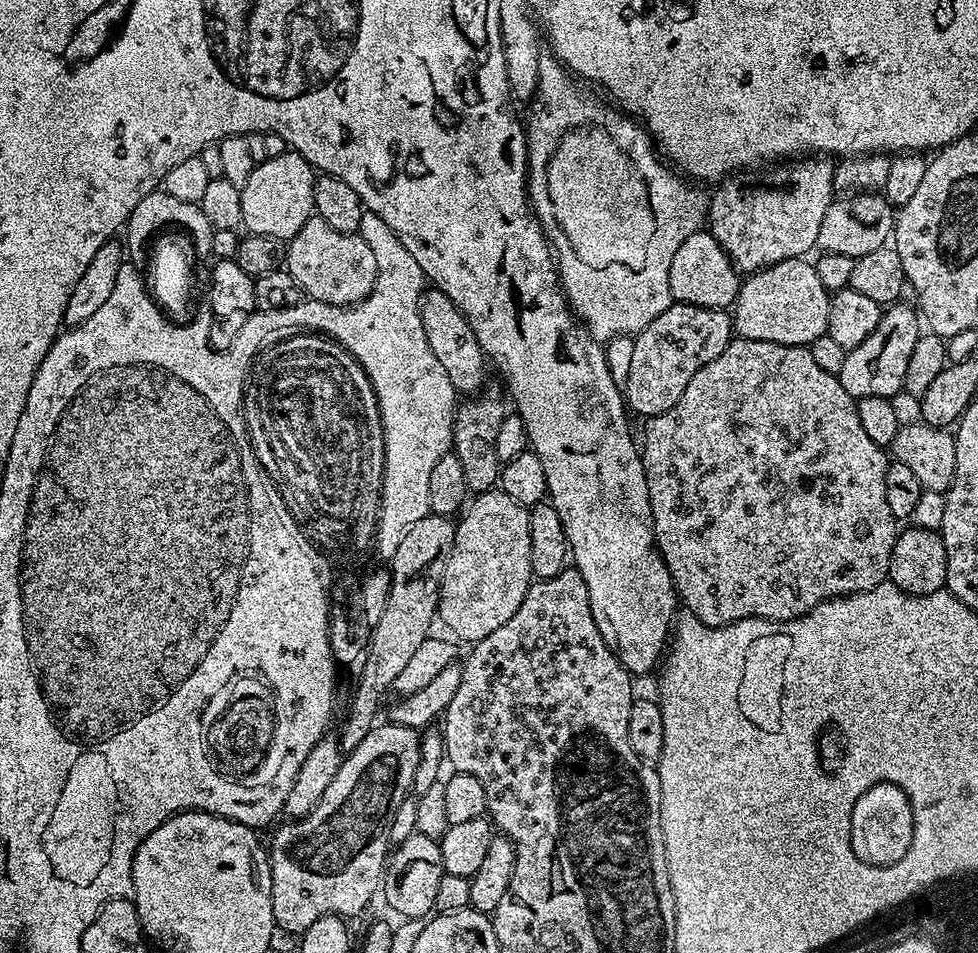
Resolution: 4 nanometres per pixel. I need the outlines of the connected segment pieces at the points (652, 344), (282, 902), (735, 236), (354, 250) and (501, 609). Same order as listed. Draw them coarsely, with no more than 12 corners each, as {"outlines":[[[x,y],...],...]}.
{"outlines":[[[674,302],[635,333],[622,395],[670,410],[734,339],[725,309]],[[377,723],[273,834],[281,933],[381,891],[421,733]],[[796,158],[708,201],[707,231],[744,274],[807,257],[836,192]],[[310,217],[287,241],[305,297],[361,304],[376,285],[363,235]],[[499,490],[459,517],[439,623],[494,634],[534,582],[530,518]]]}

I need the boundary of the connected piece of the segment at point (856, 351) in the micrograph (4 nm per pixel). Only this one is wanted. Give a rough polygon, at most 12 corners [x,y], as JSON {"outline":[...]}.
{"outline":[[911,303],[881,311],[839,378],[854,398],[903,389],[922,334]]}

